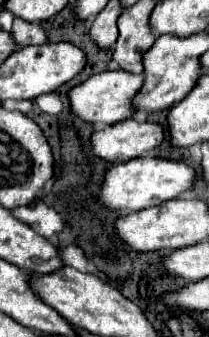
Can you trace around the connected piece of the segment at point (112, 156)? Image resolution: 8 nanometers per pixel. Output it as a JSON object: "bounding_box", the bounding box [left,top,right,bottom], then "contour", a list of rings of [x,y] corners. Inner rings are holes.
{"bounding_box":[94,119,164,163],"contour":[[[126,119],[112,127],[94,131],[94,153],[108,163],[126,163],[156,149],[164,141],[164,129],[158,123]]]}

